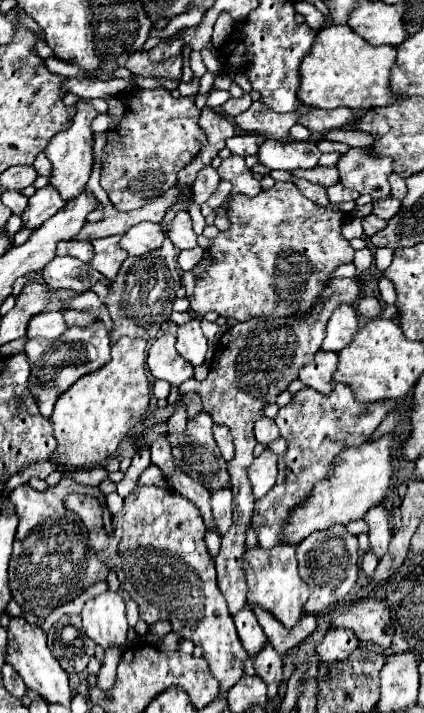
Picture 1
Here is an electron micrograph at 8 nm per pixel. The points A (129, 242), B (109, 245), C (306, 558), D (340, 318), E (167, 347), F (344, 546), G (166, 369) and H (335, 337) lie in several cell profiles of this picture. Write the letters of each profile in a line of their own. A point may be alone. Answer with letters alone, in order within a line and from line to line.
A
B
C F
D H
E G

